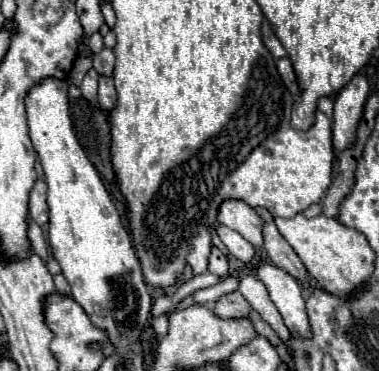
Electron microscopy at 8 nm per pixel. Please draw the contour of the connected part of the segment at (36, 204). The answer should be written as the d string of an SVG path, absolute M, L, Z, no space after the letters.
M37 180L31 196L29 196L29 214L39 224L45 226L49 222L49 208L47 208L47 184L43 180Z

